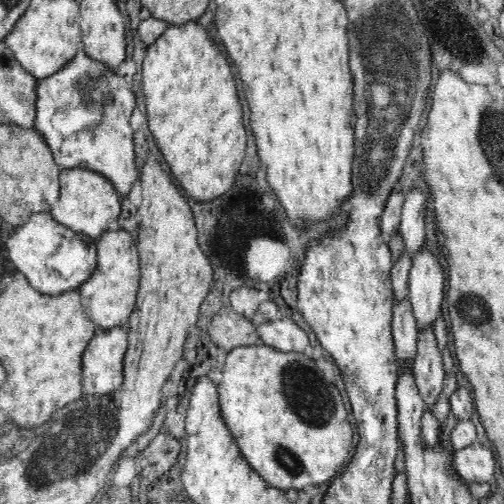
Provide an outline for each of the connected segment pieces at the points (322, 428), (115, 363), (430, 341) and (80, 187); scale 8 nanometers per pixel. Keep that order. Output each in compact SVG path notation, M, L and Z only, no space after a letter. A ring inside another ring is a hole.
M265 344L233 348L228 351L222 368L222 381L217 385L217 389L223 421L230 429L230 433L234 435L242 456L250 463L251 468L272 487L280 491L295 489L300 492L308 485L320 485L328 482L330 478L334 478L340 468L340 464L344 464L350 458L350 452L352 452L352 446L354 446L354 430L352 430L352 426L348 422L348 410L344 408L346 406L344 398L340 396L340 392L338 392L338 388L334 383L324 379L324 373L316 365L314 359L303 352L282 352Z
M127 328L99 329L84 350L82 378L86 396L100 398L118 390L124 380Z
M422 329L417 334L417 349L414 358L414 377L420 397L430 408L439 397L445 379L442 353L434 329Z
M61 169L59 197L49 212L56 222L93 239L107 232L121 213L121 199L113 184L100 173L88 169Z

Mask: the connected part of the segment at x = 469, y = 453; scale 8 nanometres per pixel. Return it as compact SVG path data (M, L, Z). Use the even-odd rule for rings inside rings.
M478 440L470 446L458 449L454 464L466 484L493 482L496 470L494 454Z

